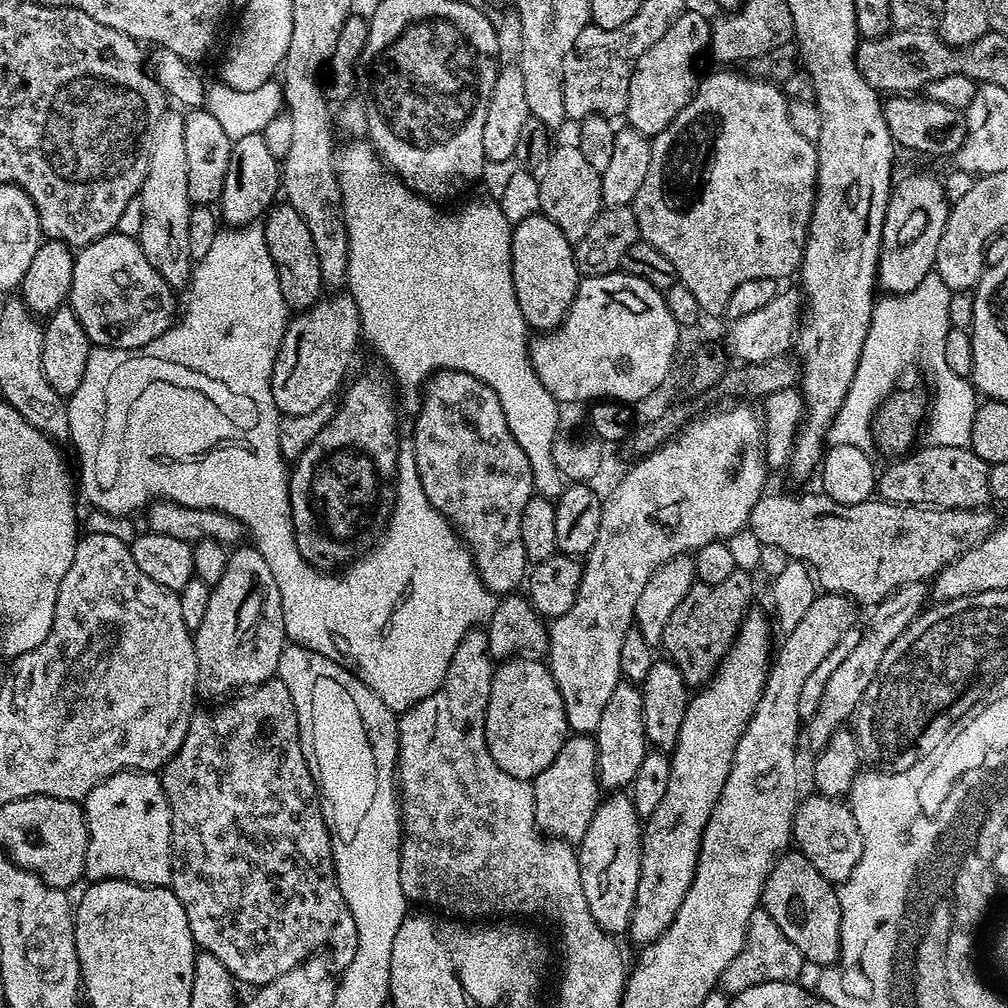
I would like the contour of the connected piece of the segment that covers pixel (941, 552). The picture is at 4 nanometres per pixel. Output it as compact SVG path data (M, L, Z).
M765 494L758 498L758 502L754 502L754 510L750 510L750 518L746 528L758 538L758 542L763 546L772 548L788 548L788 556L794 560L803 560L809 569L814 573L814 579L825 593L837 592L840 596L846 596L849 600L857 605L875 606L881 604L886 597L894 594L903 584L918 584L928 582L935 577L936 573L941 572L944 567L951 564L956 557L961 556L966 550L970 550L974 546L978 546L978 542L982 542L996 529L998 516L988 512L987 507L983 508L929 508L919 504L892 504L888 500L873 498L866 502L858 504L839 504L830 499L829 496L817 494L817 496L796 496L791 500L788 496L771 496Z

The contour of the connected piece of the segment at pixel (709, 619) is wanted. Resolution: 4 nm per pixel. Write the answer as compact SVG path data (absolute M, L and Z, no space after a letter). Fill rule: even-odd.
M738 570L730 574L726 582L693 583L686 598L682 598L682 602L678 602L678 607L674 609L674 614L670 614L670 622L666 622L662 648L668 651L665 652L667 659L671 660L674 666L678 666L682 678L689 686L707 684L736 640L744 617L753 607L750 577L752 576L747 571Z

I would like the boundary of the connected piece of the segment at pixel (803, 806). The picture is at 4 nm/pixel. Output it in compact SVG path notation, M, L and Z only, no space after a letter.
M811 794L799 801L792 823L792 838L795 847L822 874L822 878L839 886L850 878L854 866L862 858L862 834L854 814L843 799Z

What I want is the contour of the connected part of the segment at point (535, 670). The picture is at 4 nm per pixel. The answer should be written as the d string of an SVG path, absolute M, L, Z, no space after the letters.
M513 658L505 660L493 671L492 685L490 686L490 702L486 706L484 719L484 733L486 746L490 750L490 758L519 780L529 782L535 780L554 758L558 758L558 750L568 741L570 729L566 710L562 702L562 694L554 682L554 674L549 670L547 663L540 658Z

